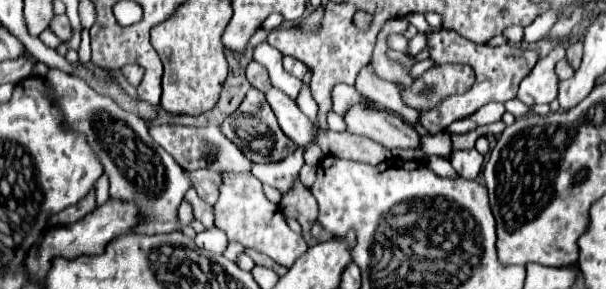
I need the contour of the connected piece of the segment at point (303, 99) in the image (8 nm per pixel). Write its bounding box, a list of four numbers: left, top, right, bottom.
[297,84,321,130]

